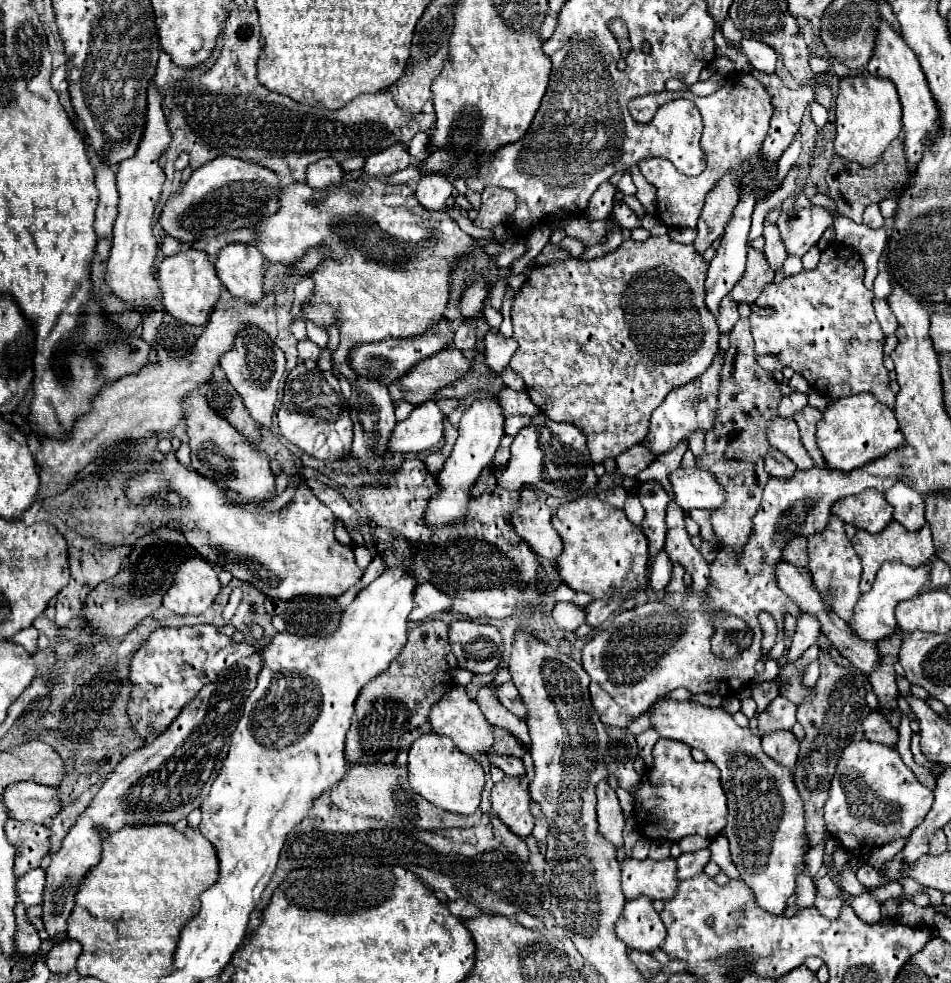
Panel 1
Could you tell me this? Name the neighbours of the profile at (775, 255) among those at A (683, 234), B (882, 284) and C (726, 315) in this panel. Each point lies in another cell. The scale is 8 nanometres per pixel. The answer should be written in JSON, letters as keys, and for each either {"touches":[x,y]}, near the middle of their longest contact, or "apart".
{"A":"apart","B":"apart","C":"apart"}

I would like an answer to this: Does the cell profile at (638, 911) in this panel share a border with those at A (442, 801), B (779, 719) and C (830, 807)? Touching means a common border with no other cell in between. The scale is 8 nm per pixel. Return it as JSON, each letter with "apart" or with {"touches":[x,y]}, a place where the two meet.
{"A":"apart","B":"apart","C":"apart"}

